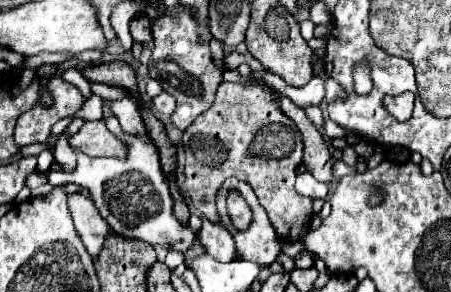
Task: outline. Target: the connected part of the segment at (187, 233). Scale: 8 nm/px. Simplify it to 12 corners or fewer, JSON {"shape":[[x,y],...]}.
{"shape":[[105,124],[127,160],[72,148],[67,182],[91,192],[115,234],[185,252],[156,146]]}

